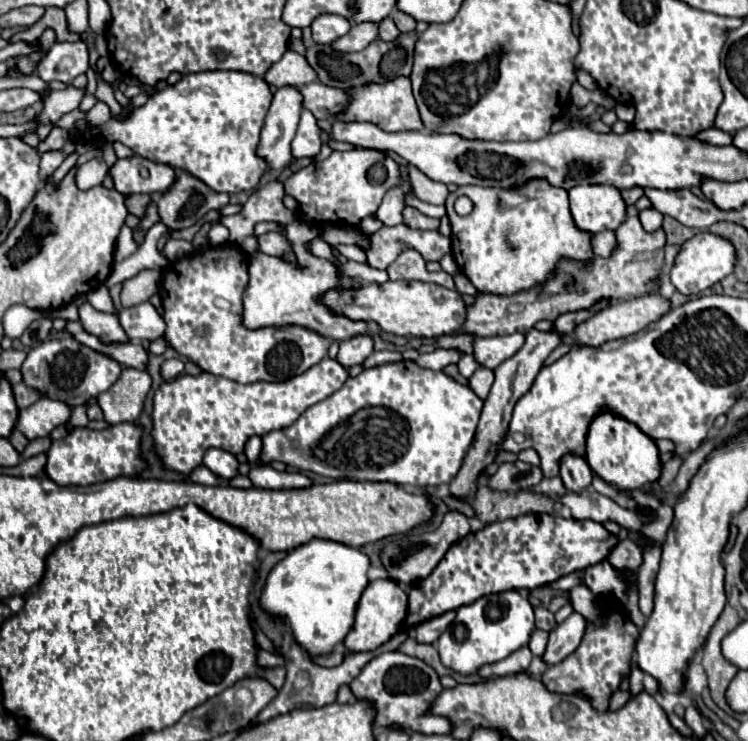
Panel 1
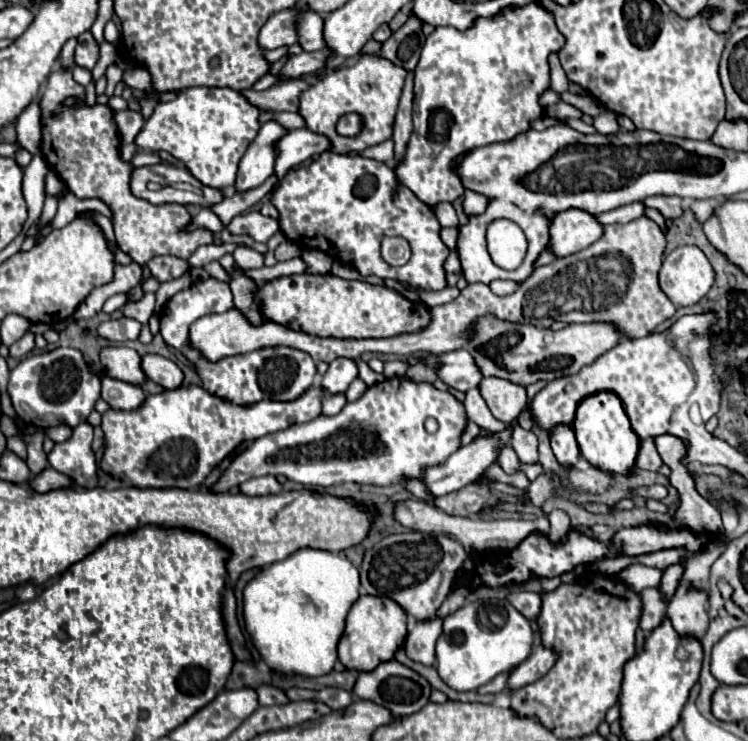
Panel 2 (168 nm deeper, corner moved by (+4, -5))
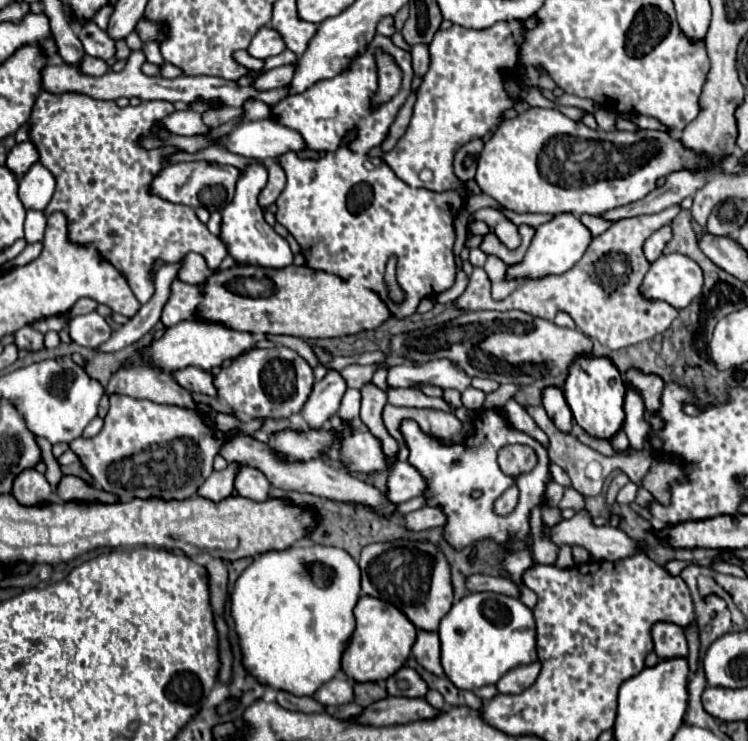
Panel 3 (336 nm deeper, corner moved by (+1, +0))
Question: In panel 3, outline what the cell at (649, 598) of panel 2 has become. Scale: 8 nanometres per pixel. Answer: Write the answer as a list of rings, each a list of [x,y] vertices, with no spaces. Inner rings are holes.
[[[657,621],[653,625],[653,643],[655,643],[655,653],[659,659],[663,657],[687,657],[687,641],[685,633],[679,625],[669,623],[669,621]],[[683,639],[683,643],[681,643]]]

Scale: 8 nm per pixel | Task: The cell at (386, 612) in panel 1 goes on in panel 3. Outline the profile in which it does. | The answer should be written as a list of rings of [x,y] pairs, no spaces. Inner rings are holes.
[[[369,595],[359,597],[355,605],[355,619],[357,619],[357,627],[349,637],[349,643],[341,661],[343,671],[353,681],[361,681],[361,683],[387,679],[391,673],[395,673],[395,669],[403,667],[403,663],[407,661],[417,635],[415,625],[395,605]]]

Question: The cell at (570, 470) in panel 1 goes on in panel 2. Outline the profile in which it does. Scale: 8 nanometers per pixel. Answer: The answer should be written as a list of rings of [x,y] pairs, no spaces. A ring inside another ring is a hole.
[[[554,426],[552,428],[552,434],[550,434],[550,442],[552,442],[552,450],[554,450],[554,456],[556,460],[566,466],[566,468],[572,468],[580,456],[580,450],[578,450],[578,442],[576,442],[576,436],[574,436],[574,430],[572,426]]]

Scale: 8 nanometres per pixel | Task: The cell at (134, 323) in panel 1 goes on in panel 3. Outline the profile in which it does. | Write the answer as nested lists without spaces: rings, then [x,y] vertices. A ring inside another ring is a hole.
[[[87,313],[73,317],[69,321],[69,337],[83,347],[99,347],[113,335],[111,325],[97,313]]]

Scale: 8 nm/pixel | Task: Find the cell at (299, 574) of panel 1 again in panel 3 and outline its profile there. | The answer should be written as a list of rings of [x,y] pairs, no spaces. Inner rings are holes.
[[[299,543],[293,545],[291,549],[285,551],[269,551],[263,553],[259,557],[253,559],[253,563],[239,575],[239,579],[235,581],[233,593],[231,593],[231,615],[235,619],[235,629],[241,641],[241,651],[243,651],[243,663],[245,667],[263,683],[263,685],[271,685],[275,689],[287,689],[289,693],[299,693],[299,695],[313,695],[315,689],[319,689],[323,683],[327,683],[329,679],[335,677],[335,673],[341,669],[341,655],[343,649],[347,647],[347,639],[355,629],[355,617],[353,617],[353,607],[359,599],[361,593],[361,585],[359,585],[359,567],[353,561],[353,557],[349,553],[345,553],[343,549],[337,547],[325,547],[325,545],[315,545],[315,547],[301,547]]]

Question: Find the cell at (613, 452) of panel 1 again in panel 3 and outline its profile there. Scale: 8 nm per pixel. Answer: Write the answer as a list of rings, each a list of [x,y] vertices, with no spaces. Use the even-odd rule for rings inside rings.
[[[579,357],[565,381],[565,399],[573,411],[577,425],[597,439],[611,439],[625,421],[623,399],[627,385],[621,379],[621,373],[607,357]]]

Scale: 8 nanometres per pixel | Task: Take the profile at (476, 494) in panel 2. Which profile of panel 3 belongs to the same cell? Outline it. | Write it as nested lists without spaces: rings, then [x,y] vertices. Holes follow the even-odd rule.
[[[435,505],[435,507],[421,507],[413,513],[407,513],[403,517],[403,523],[407,529],[411,531],[421,531],[421,529],[427,529],[427,527],[437,527],[437,525],[445,525],[447,517],[443,513],[443,507],[441,505]]]

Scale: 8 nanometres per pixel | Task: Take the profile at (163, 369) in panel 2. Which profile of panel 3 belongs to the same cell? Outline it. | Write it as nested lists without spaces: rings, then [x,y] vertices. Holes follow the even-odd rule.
[[[185,367],[185,369],[177,369],[173,373],[173,379],[187,391],[195,391],[195,393],[207,393],[207,395],[215,395],[215,387],[213,387],[213,377],[197,367]]]

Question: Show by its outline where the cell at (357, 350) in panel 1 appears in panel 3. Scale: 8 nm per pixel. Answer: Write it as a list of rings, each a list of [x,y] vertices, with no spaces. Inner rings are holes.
[[[329,369],[327,375],[315,383],[311,397],[303,407],[303,417],[309,425],[323,425],[331,415],[337,413],[347,383],[339,371]]]

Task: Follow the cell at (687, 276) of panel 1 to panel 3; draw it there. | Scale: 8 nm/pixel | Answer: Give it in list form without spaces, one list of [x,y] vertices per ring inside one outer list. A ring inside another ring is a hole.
[[[683,253],[661,255],[651,263],[643,279],[641,293],[651,299],[661,299],[675,309],[685,309],[703,289],[701,267]]]

